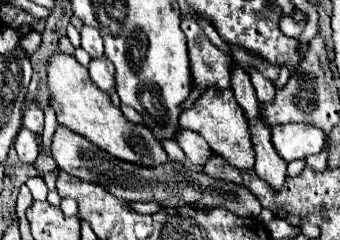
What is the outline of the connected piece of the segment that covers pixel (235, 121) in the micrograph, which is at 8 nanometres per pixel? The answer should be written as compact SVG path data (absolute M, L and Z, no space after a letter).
M215 90L205 92L189 110L185 110L179 116L179 126L201 134L207 140L207 144L211 146L211 150L215 154L223 156L235 168L241 168L241 170L253 168L255 152L251 148L251 136L247 130L247 120L243 116L243 110L239 108L239 104L235 102L233 90L225 90L221 94L215 94Z

